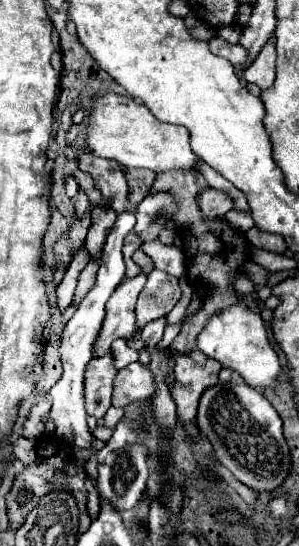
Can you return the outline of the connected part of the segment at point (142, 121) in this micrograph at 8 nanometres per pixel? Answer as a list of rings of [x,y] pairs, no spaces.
[[[100,92],[92,100],[86,148],[128,168],[148,168],[152,172],[196,172],[200,162],[190,148],[190,132],[184,126],[160,124],[144,104],[114,92]]]

